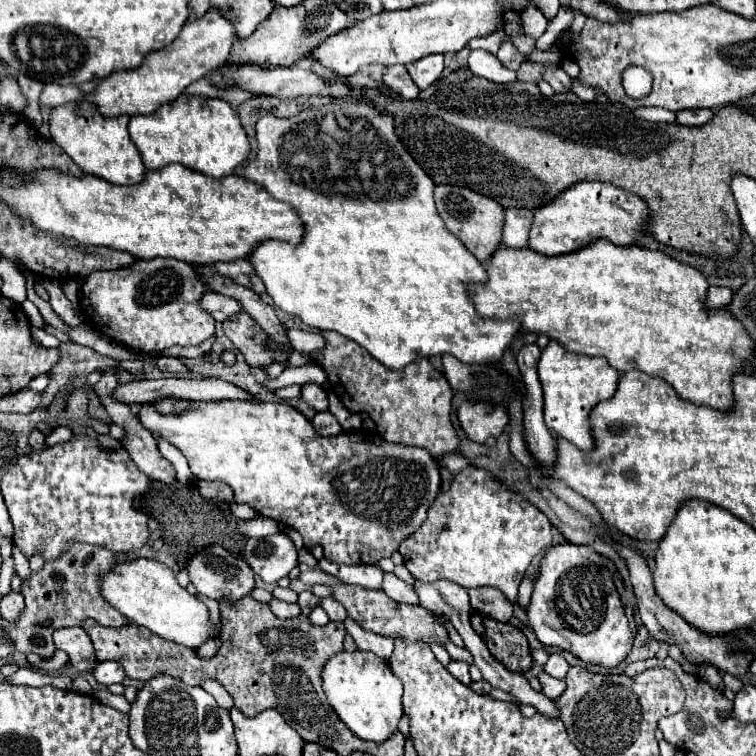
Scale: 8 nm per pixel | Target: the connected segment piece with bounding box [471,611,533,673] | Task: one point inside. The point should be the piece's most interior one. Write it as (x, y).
(506, 643)

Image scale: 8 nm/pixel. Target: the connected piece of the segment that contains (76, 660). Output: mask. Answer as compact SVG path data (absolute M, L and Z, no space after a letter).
M69 627L69 629L57 629L53 633L53 643L57 649L65 651L69 655L71 665L81 673L89 673L99 665L99 659L95 657L93 643L89 635L81 627Z

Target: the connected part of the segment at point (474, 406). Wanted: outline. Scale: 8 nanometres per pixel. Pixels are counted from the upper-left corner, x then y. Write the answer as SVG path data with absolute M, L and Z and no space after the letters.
M465 401L457 411L457 419L461 429L471 441L485 443L489 437L501 435L501 431L505 429L509 421L509 415L501 405L493 407L489 403Z

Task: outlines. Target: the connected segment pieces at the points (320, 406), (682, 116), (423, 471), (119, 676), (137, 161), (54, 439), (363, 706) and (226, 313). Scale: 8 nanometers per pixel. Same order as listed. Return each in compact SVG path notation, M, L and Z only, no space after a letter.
M307 383L303 385L303 393L301 399L315 411L327 411L329 409L329 401L327 401L327 393L321 389L321 385L317 383Z
M685 109L677 113L677 123L687 127L699 127L705 125L713 117L711 109Z
M193 401L191 409L179 413L179 415L163 415L155 409L155 405L145 403L139 409L139 421L145 429L149 429L155 437L165 439L167 443L175 445L185 459L189 461L189 469L197 479L207 479L207 481L223 481L227 483L233 493L235 493L235 501L237 503L247 503L249 507L253 507L259 515L263 517L271 517L277 523L289 525L295 531L301 533L303 541L305 541L305 549L313 549L315 545L323 547L325 559L341 563L341 565L361 565L361 563L375 563L377 559L383 557L391 557L393 551L397 551L399 543L403 539L407 539L415 529L421 527L423 519L427 517L427 509L433 503L433 499L437 497L439 491L439 469L433 463L433 457L423 449L423 447L407 447L407 445L395 445L395 443L387 443L383 441L383 437L379 437L375 431L353 431L353 455L351 455L351 433L343 431L339 435L333 437L321 437L315 433L311 421L299 413L295 407L287 405L287 403L261 403L261 401Z
M105 661L101 663L95 671L93 671L95 679L103 685L111 685L111 683L123 683L123 679L127 677L125 675L125 669L117 663L117 661Z
M67 103L61 107L55 107L49 117L49 129L51 139L61 145L63 151L69 153L69 157L79 165L83 173L101 177L115 185L137 185L143 175L145 167L141 163L141 155L127 133L127 115L117 117L103 117L95 111L93 105L85 103Z
M55 427L53 431L51 431L51 435L47 437L47 447L51 447L51 445L59 445L59 443L67 443L67 441L71 441L73 439L73 431L69 429L69 427Z
M339 651L331 657L323 667L323 691L331 709L359 739L383 743L397 729L403 715L401 681L391 673L385 659L369 651Z
M203 293L203 297L199 299L199 307L203 311L207 311L219 323L241 309L241 305L235 299L225 297L225 295L217 295L217 293Z

